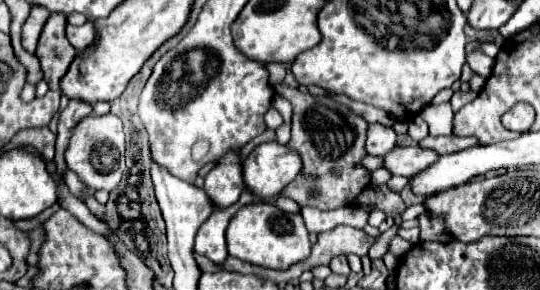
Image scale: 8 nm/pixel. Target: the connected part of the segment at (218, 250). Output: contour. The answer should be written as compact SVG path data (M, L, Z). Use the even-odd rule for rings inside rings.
M243 191L238 204L234 204L232 208L226 208L222 212L212 212L212 216L196 232L194 252L210 258L216 264L222 264L226 260L226 256L228 256L226 240L224 240L224 230L226 230L230 218L234 216L232 212L236 212L236 208L240 208L240 206L253 202L254 199L255 196L251 192Z

